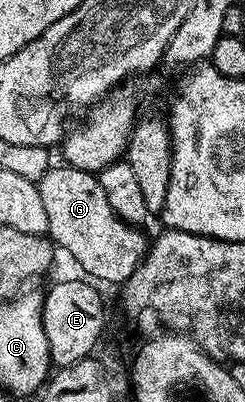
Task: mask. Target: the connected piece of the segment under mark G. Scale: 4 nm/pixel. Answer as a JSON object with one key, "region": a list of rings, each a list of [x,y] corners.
{"region":[[[50,165],[37,182],[37,191],[47,212],[48,237],[60,249],[62,246],[90,274],[90,279],[98,278],[93,279],[98,283],[124,284],[145,259],[150,239],[145,239],[144,229],[129,225],[111,208],[96,173],[81,170],[78,166],[60,165]]]}

